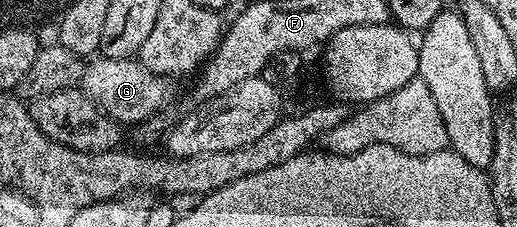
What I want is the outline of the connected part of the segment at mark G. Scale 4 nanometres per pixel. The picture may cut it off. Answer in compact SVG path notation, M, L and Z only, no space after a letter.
M98 55L85 65L85 73L79 85L82 92L122 126L140 126L144 120L158 115L169 100L170 81L157 76L141 65L140 59L107 58Z

